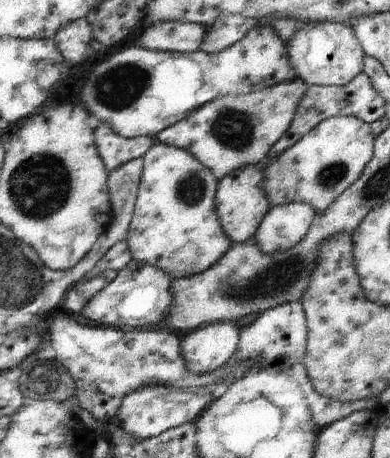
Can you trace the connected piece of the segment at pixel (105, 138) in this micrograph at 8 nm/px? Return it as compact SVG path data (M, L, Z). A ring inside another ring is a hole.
M94 123L94 144L104 161L106 174L134 159L143 157L156 142L155 137L127 139L113 131L109 124Z

